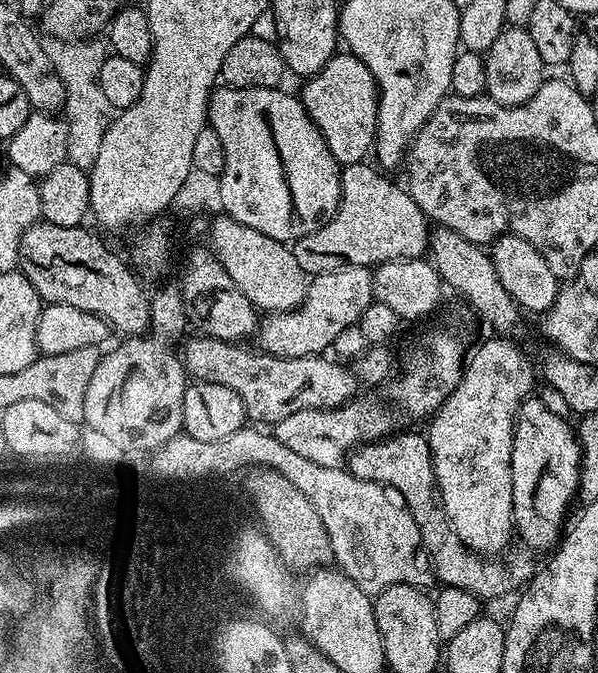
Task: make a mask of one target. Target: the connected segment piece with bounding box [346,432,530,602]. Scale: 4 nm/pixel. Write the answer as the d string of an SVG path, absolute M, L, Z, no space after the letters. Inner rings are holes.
M404 432L401 436L393 434L383 440L376 440L372 444L362 444L349 452L346 467L358 478L382 484L397 497L401 496L399 499L411 512L418 526L423 551L425 553L428 551L428 556L432 559L431 571L435 579L437 576L441 580L439 582L441 585L466 590L487 602L487 600L496 600L507 592L515 593L529 579L530 571L528 572L526 565L512 564L507 568L506 565L499 564L501 562L499 559L485 558L477 552L470 551L460 541L458 534L454 534L446 518L444 503L436 485L434 462L427 435L420 433L419 436L416 432Z

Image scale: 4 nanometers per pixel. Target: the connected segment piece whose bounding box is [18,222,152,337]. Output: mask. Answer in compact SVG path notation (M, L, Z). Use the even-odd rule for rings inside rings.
M37 222L32 224L25 230L20 239L20 262L18 265L19 271L24 273L25 278L28 279L34 286L34 290L38 290L41 301L47 302L48 304L62 303L63 305L74 306L75 309L88 311L90 314L98 315L102 317L105 322L113 329L116 328L120 334L127 334L129 337L138 336L149 331L152 323L152 306L150 303L149 293L144 293L144 288L140 285L140 280L131 272L130 269L124 265L124 260L116 252L111 252L98 237L92 232L87 232L87 227L81 226L78 228L71 228L70 226L54 226L53 224L45 224L43 222Z

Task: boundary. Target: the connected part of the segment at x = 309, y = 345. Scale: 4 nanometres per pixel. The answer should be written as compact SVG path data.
M344 268L340 272L318 272L308 280L308 289L299 308L270 312L259 321L259 351L269 356L302 358L318 356L331 349L334 338L360 323L366 306L372 304L372 272L366 268Z

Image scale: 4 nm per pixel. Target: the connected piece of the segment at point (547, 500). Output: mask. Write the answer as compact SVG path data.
M538 398L525 400L516 415L512 439L514 532L519 539L520 536L524 539L526 547L545 553L559 545L569 519L568 507L572 499L577 499L580 490L580 441L568 422L565 417L550 414Z

